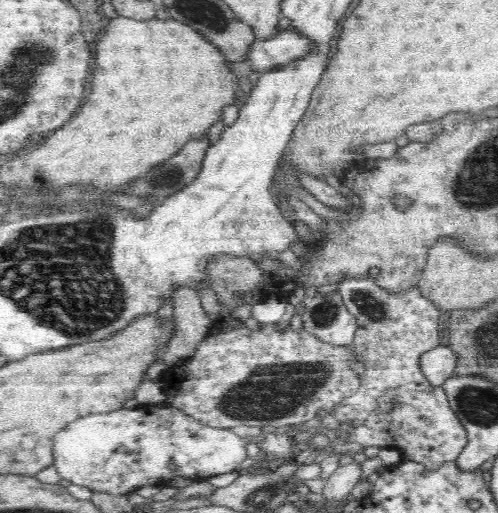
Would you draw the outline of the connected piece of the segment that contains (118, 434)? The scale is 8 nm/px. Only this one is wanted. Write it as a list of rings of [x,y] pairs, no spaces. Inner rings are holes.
[[[161,402],[141,404],[134,409],[123,407],[108,413],[80,417],[69,423],[68,427],[62,428],[62,431],[56,435],[52,455],[53,465],[64,480],[88,488],[93,493],[128,495],[148,485],[168,485],[176,473],[178,476],[198,482],[237,471],[242,461],[247,458],[246,445],[246,440],[231,429],[204,425],[180,409]],[[170,464],[176,465],[176,472],[169,469]]]

